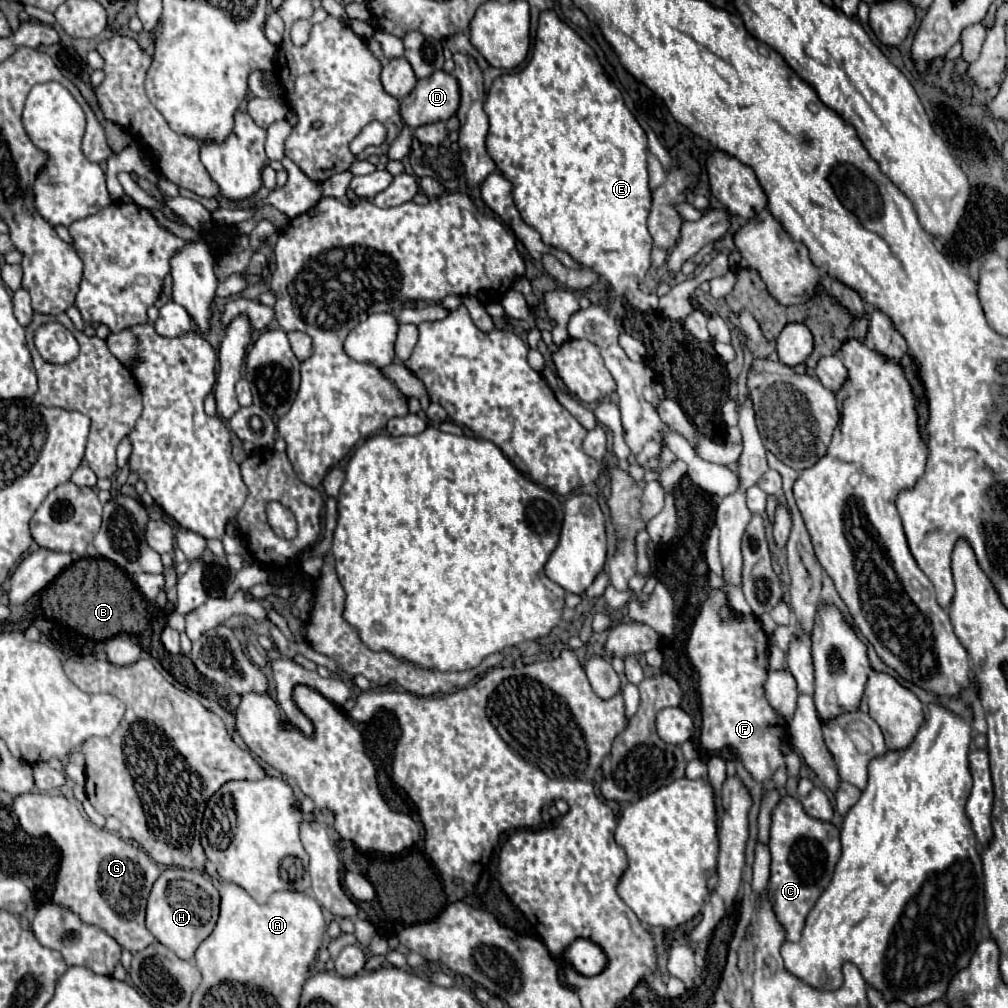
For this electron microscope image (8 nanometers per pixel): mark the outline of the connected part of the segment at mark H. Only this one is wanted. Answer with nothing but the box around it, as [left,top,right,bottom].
[146,867,220,961]

